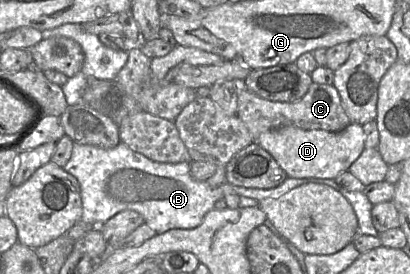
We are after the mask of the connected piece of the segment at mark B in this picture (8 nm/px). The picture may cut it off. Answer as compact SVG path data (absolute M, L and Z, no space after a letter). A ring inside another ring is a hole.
M122 142L111 149L75 143L72 155L63 169L74 176L80 185L81 221L93 227L99 227L121 211L133 210L138 212L157 234L170 229L193 229L214 209L216 201L228 194L238 194L260 201L280 197L297 186L315 182L332 187L351 204L358 220L358 234L379 237L371 218L373 205L364 192L347 191L333 179L287 177L282 184L272 189L246 188L226 181L214 188L207 181L195 180L191 176L190 166L191 162L155 162L131 150Z

